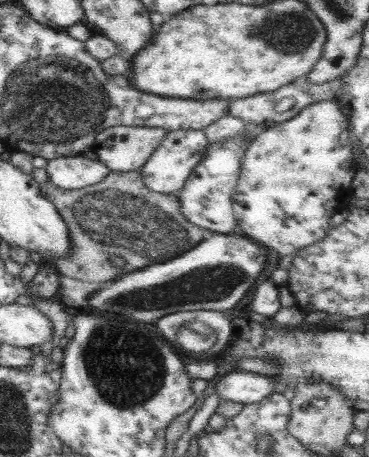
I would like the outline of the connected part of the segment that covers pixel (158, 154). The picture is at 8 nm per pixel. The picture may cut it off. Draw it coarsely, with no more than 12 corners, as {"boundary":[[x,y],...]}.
{"boundary":[[177,130],[139,169],[157,193],[177,193],[205,157],[203,130]]}

